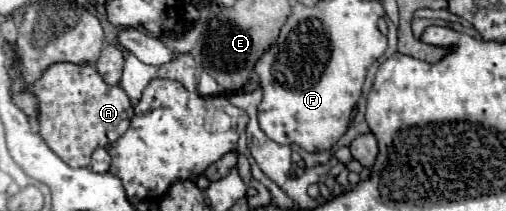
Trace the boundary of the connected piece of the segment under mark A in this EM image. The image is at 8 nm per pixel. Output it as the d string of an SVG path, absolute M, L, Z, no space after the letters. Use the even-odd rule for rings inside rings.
M69 62L53 64L47 68L47 72L43 72L43 76L33 84L31 90L39 98L39 124L41 124L43 140L71 168L89 166L93 150L99 146L105 148L107 144L113 144L129 128L131 118L133 118L133 106L131 106L125 90L121 86L105 84L105 80L97 72L97 68L91 64L83 64L83 66L69 64Z

